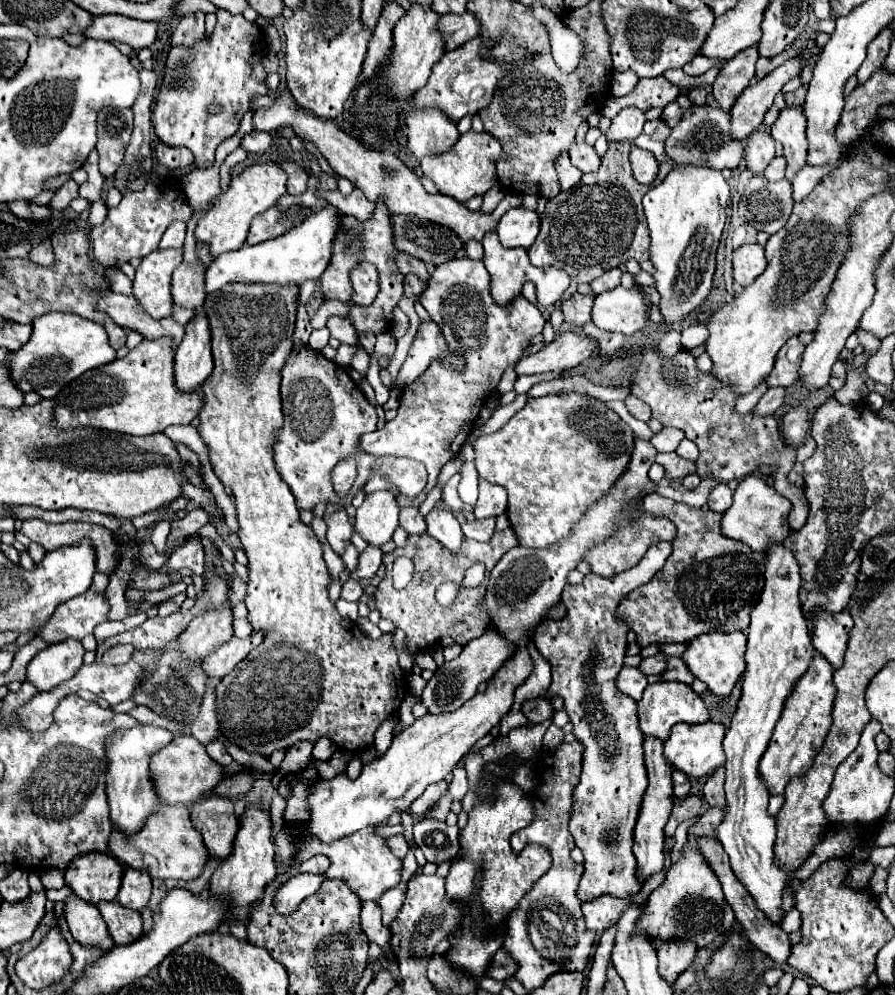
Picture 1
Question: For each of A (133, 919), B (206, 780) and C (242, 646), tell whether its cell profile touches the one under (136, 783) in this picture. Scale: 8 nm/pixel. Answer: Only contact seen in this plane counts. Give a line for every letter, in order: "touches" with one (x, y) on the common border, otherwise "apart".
A: apart
B: touches (149, 770)
C: apart

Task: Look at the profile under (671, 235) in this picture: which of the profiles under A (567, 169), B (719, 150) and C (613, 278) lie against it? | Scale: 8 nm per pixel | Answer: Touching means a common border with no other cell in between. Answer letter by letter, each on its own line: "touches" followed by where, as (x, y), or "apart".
A: apart
B: touches (699, 164)
C: apart

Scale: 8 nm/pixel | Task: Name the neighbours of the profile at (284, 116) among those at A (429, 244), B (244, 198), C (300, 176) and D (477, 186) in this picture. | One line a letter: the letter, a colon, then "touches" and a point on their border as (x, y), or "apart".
A: touches (431, 221)
B: apart
C: apart
D: touches (451, 197)

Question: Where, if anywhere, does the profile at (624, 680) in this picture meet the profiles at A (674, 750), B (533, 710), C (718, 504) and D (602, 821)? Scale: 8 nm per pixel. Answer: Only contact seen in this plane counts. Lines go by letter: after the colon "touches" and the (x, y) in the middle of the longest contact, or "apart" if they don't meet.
A: apart
B: apart
C: apart
D: touches (621, 690)

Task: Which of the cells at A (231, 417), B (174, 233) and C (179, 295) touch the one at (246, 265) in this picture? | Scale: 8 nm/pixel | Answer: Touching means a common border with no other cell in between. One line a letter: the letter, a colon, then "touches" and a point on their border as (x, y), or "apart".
A: touches (254, 282)
B: apart
C: touches (203, 281)

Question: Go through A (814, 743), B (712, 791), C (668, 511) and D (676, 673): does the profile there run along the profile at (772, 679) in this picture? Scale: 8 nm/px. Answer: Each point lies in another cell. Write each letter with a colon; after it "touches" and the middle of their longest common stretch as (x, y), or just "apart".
A: touches (775, 725)
B: touches (724, 788)
C: touches (760, 594)
D: apart

